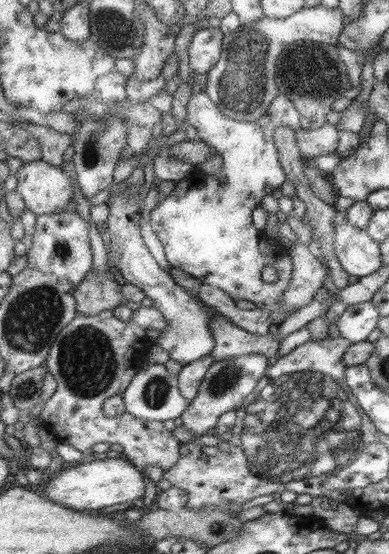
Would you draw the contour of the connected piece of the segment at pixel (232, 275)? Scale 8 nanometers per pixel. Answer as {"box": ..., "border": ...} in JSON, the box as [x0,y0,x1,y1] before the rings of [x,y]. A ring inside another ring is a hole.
{"box":[150,90,302,325],"border":[[[201,90],[190,92],[185,119],[195,128],[196,139],[214,148],[222,157],[221,178],[189,175],[152,208],[150,227],[162,243],[170,267],[182,270],[201,284],[222,290],[234,302],[246,300],[253,303],[267,311],[269,320],[277,325],[285,319],[277,305],[291,280],[292,262],[282,244],[269,242],[254,228],[250,213],[259,206],[265,194],[271,194],[284,182],[287,175],[282,171],[273,143],[272,133],[276,125],[286,125],[296,131],[302,127],[300,114],[284,94],[277,94],[269,104],[268,113],[254,122],[235,121],[224,116]],[[269,265],[276,270],[277,281],[265,284],[261,273]]]}

